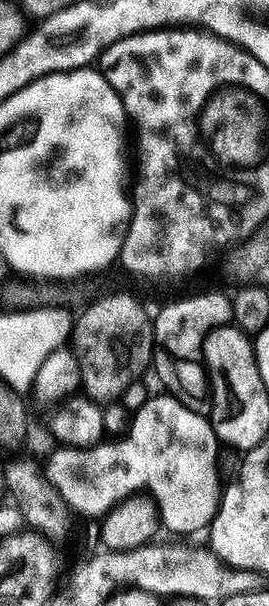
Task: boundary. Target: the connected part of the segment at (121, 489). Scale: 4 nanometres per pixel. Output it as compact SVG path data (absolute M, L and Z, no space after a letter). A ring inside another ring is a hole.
M156 394L140 409L131 413L123 434L105 438L89 448L56 446L43 469L48 481L58 490L58 494L62 494L77 517L103 518L115 504L126 497L147 493L158 506L161 525L180 536L188 536L191 532L203 533L220 505L222 477L220 469L216 467L216 459L221 447L216 431L212 428L212 421L205 413L182 406L182 402L178 402L173 396Z

